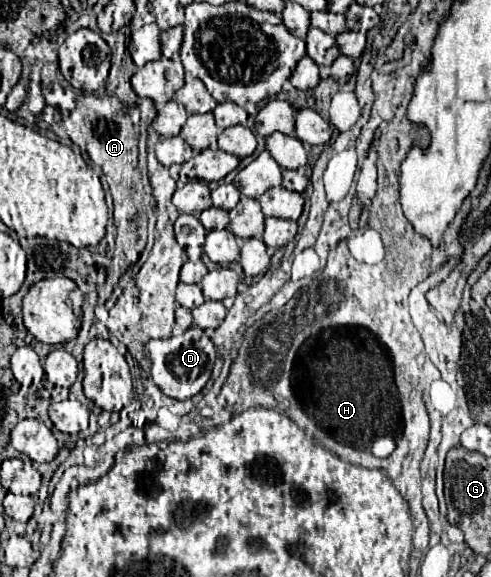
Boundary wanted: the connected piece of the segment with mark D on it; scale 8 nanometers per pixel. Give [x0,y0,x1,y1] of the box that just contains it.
[139,325,215,401]

